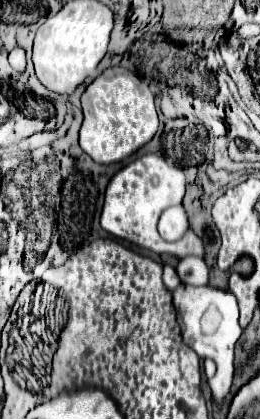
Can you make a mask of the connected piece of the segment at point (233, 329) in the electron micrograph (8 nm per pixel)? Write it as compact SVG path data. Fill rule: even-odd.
M179 284L173 292L173 304L177 308L177 322L181 324L181 334L185 344L189 344L199 358L211 358L217 364L215 376L209 380L213 398L221 402L233 380L233 348L243 332L239 326L239 308L235 294L227 288L213 288L213 286L185 286Z

